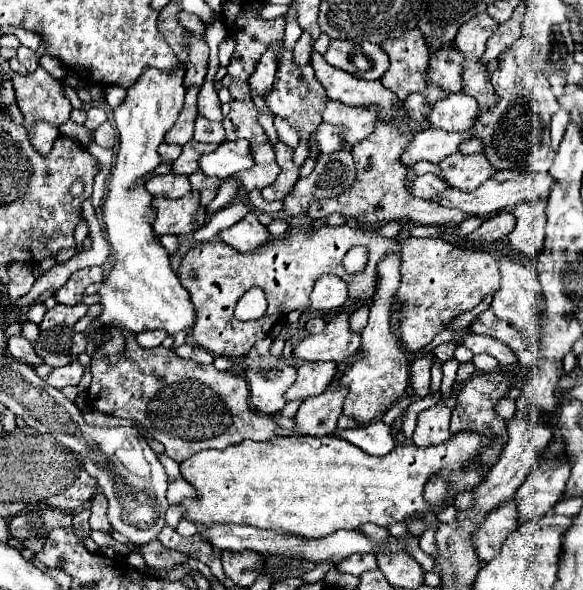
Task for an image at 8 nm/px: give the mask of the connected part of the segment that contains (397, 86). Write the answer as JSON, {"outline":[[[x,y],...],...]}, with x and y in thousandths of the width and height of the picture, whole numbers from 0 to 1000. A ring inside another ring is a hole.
{"outline":[[[700,53],[686,66],[662,69],[655,80],[669,97],[669,114],[652,137],[659,147],[676,154],[686,171],[696,171],[703,158],[720,158],[731,168],[731,175],[744,178],[772,161],[772,158],[758,158],[758,151],[744,151],[744,144],[731,144],[731,110],[738,110],[738,83],[720,53]]]}

